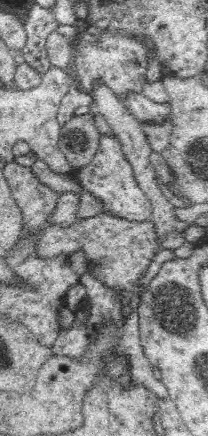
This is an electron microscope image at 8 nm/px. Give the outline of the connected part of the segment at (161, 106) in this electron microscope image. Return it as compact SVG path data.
M127 92L123 103L140 123L149 122L162 125L170 116L171 106L169 102L153 102L142 92Z

